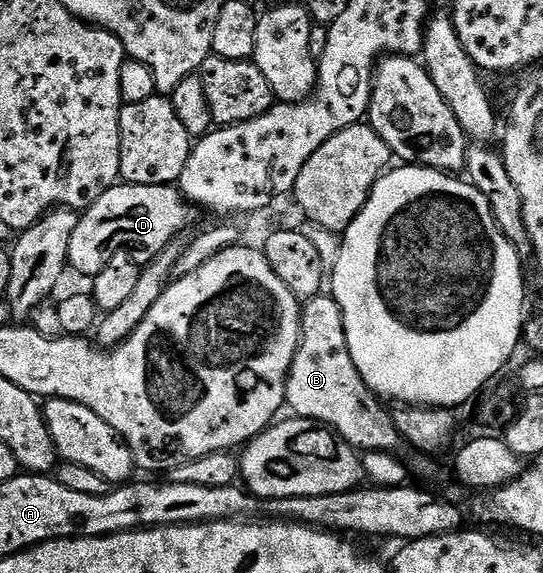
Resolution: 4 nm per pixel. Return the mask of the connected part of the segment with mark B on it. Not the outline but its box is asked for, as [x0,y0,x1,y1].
[284,296,402,452]

